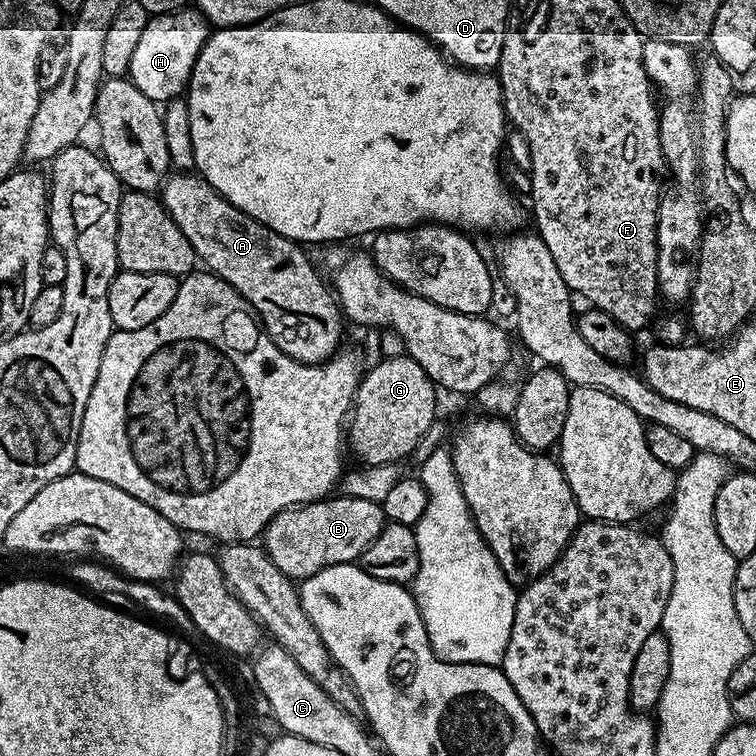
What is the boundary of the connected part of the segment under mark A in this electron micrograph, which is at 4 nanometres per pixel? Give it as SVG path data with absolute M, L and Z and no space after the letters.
M196 174L168 176L162 187L162 203L194 246L199 263L252 303L278 350L303 364L323 364L341 351L340 335L346 325L342 309L333 289L324 285L297 241L250 218Z

